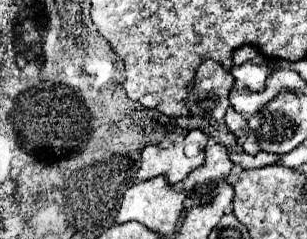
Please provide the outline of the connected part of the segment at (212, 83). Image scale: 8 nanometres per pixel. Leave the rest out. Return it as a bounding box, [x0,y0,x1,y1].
[187,59,233,121]

